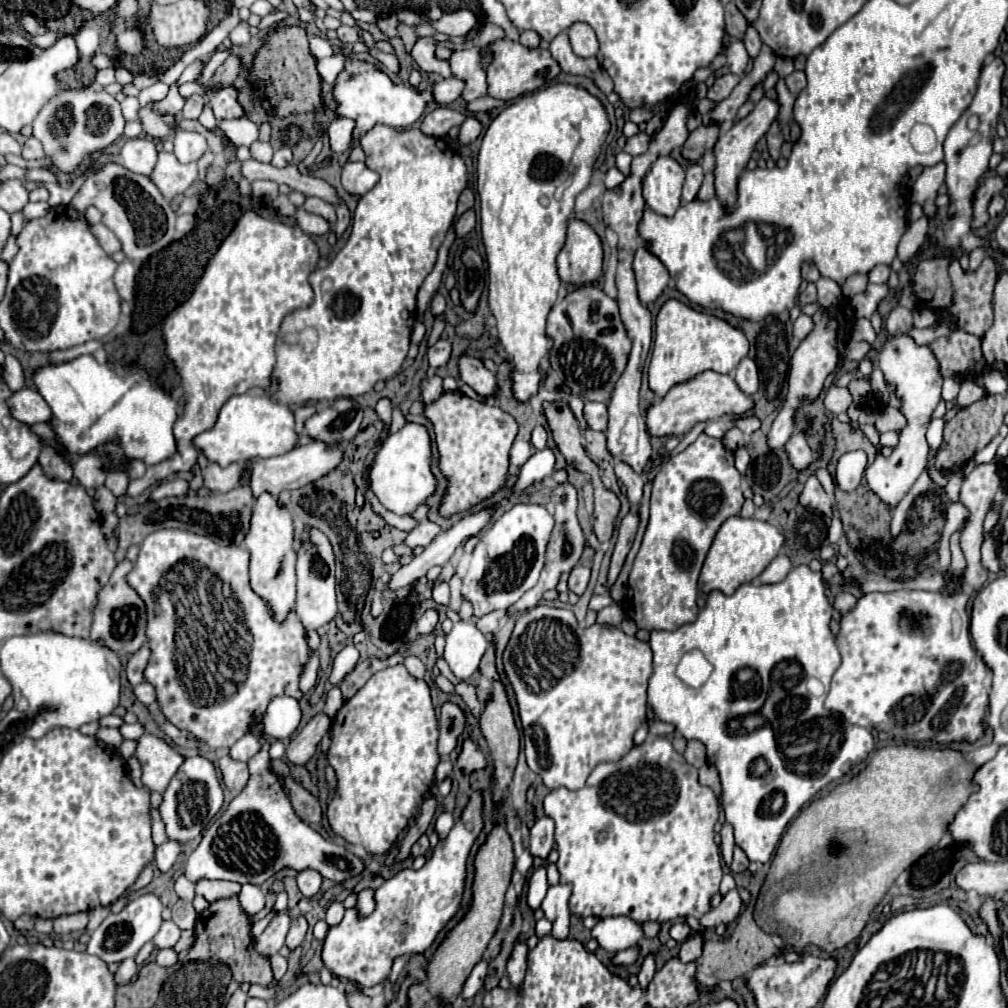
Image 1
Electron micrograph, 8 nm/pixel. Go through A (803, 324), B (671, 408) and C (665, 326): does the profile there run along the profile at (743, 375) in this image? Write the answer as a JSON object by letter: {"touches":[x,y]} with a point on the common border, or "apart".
{"A":"apart","B":{"touches":[739,387]},"C":{"touches":[738,363]}}

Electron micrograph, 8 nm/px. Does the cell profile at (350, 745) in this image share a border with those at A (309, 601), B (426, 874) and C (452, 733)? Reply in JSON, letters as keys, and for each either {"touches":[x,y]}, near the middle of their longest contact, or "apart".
{"A":"apart","B":"apart","C":{"touches":[437,741]}}

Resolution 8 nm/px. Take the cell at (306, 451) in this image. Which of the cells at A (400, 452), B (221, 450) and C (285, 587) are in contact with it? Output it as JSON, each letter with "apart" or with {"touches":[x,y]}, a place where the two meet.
{"A":"apart","B":{"touches":[269,457]},"C":{"touches":[267,492]}}

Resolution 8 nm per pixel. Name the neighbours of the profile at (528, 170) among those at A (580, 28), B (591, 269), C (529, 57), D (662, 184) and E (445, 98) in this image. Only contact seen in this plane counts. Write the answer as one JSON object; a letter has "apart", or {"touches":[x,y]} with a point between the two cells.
{"A":"apart","B":{"touches":[560,251]},"C":{"touches":[529,92]},"D":"apart","E":"apart"}

